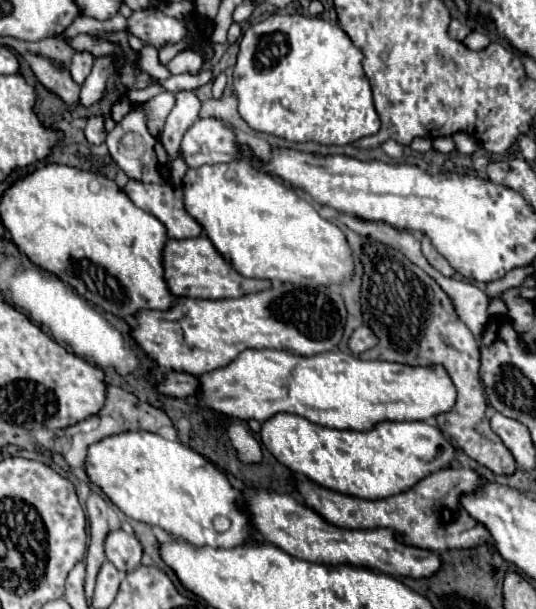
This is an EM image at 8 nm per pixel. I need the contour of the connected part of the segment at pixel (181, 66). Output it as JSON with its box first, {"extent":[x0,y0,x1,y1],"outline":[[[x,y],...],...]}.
{"extent":[168,49,202,75],"outline":[[[184,49],[182,53],[178,53],[172,61],[168,61],[168,71],[172,75],[180,75],[180,73],[196,73],[202,67],[202,57],[198,53],[194,53],[192,49]]]}

